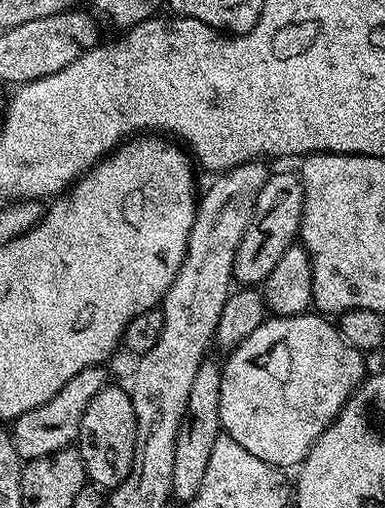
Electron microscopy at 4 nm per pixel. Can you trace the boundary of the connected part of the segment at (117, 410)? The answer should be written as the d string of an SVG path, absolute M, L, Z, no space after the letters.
M106 385L90 401L82 417L78 450L87 478L101 489L117 487L124 483L136 460L136 414L132 396L120 387Z

